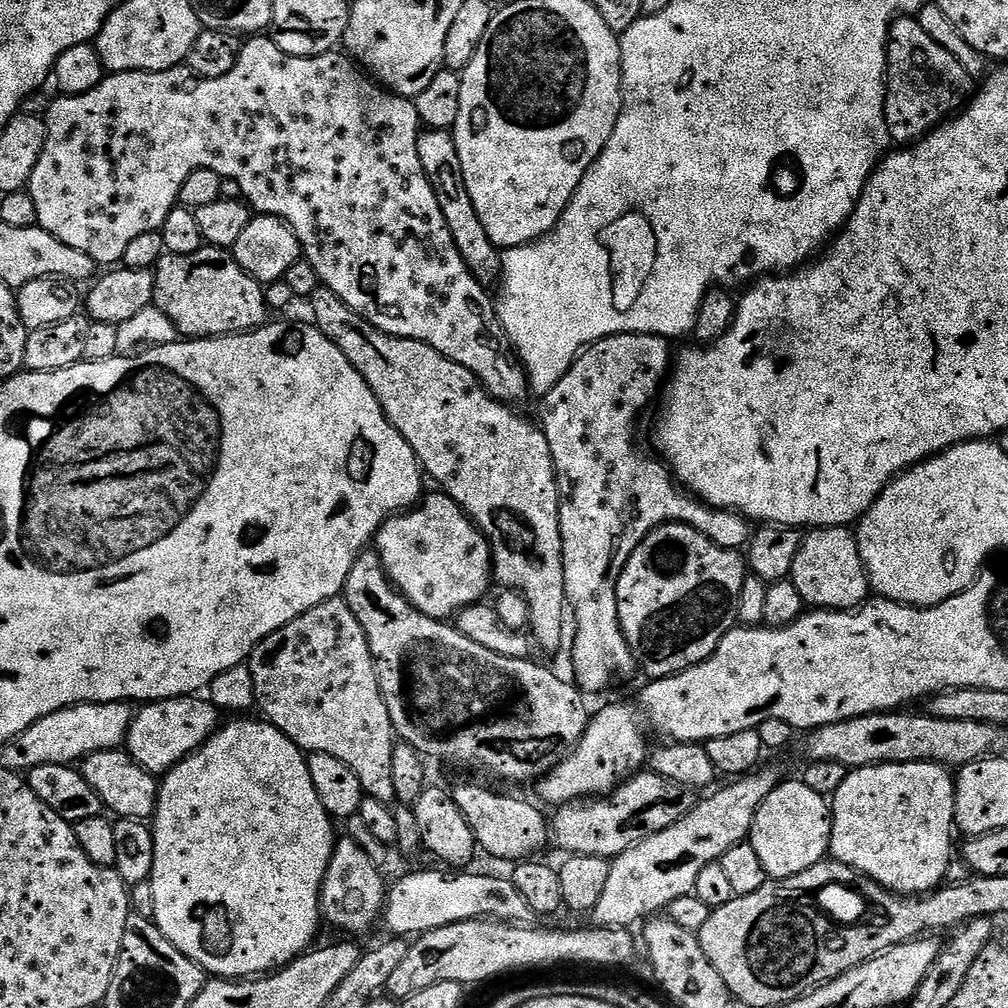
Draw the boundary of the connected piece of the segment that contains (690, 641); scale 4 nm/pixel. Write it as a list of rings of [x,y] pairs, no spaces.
[[[660,524],[650,534],[646,534],[646,538],[640,543],[638,550],[634,550],[634,554],[630,554],[630,558],[616,583],[618,622],[622,626],[622,634],[634,654],[639,671],[641,673],[644,671],[648,678],[652,680],[661,680],[667,676],[684,672],[688,668],[693,668],[694,665],[710,658],[714,654],[714,650],[718,650],[724,635],[737,627],[738,598],[742,594],[742,582],[745,575],[746,560],[737,549],[718,546],[714,542],[710,542],[710,538],[706,538],[706,534],[698,534],[698,530],[694,530],[690,526],[685,524]]]

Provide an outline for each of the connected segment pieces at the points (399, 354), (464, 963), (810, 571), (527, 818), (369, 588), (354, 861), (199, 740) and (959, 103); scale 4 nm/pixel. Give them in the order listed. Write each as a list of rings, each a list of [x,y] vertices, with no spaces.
[[[322,286],[316,291],[310,298],[310,304],[312,304],[313,316],[311,316],[311,319],[314,321],[316,327],[322,330],[322,334],[326,334],[326,338],[330,338],[330,342],[334,342],[334,346],[338,346],[338,350],[342,350],[342,354],[346,354],[346,358],[352,363],[354,370],[358,370],[358,374],[362,374],[362,378],[370,386],[374,398],[378,398],[378,402],[386,414],[386,418],[394,426],[394,430],[398,430],[398,434],[402,434],[402,438],[406,438],[406,442],[410,442],[410,450],[414,450],[414,454],[420,462],[421,469],[427,475],[429,472],[440,483],[437,485],[439,485],[447,496],[454,498],[454,502],[458,502],[458,506],[472,519],[473,524],[484,535],[484,539],[488,542],[488,549],[492,552],[492,575],[495,583],[497,585],[501,584],[499,586],[501,589],[521,592],[526,598],[526,602],[530,606],[528,623],[535,643],[539,647],[541,644],[548,652],[558,651],[560,643],[564,640],[564,612],[566,616],[568,595],[566,594],[566,586],[564,585],[562,530],[560,529],[560,491],[558,490],[558,482],[556,481],[554,458],[550,454],[550,442],[546,442],[546,434],[543,427],[536,422],[531,424],[526,417],[519,416],[516,413],[517,409],[515,407],[503,404],[501,400],[495,400],[480,385],[480,379],[474,374],[470,374],[470,370],[466,370],[466,366],[458,366],[458,362],[454,362],[450,358],[438,354],[438,350],[434,350],[428,344],[423,344],[417,340],[404,340],[400,336],[391,336],[382,330],[378,330],[366,317],[358,315],[353,308],[346,306],[346,302],[342,302],[342,298],[338,298],[338,294],[334,294],[329,288]]]
[[[467,920],[454,922],[450,926],[442,926],[438,930],[422,932],[409,943],[406,959],[390,974],[386,992],[391,999],[402,1002],[410,998],[412,992],[426,990],[426,986],[434,986],[438,982],[458,982],[465,986],[484,984],[495,976],[504,976],[507,972],[516,972],[519,968],[548,968],[551,964],[601,964],[604,968],[612,968],[615,964],[628,964],[638,952],[638,940],[627,928],[598,928],[587,926],[577,932],[563,932],[560,928],[531,928],[528,922],[509,922],[507,920]]]
[[[847,527],[809,531],[800,541],[790,579],[798,586],[805,605],[816,610],[855,610],[870,596],[868,571],[864,568],[856,537]]]
[[[460,784],[451,789],[451,798],[462,810],[470,830],[474,830],[479,851],[496,860],[523,862],[537,855],[539,848],[550,844],[550,820],[543,816],[528,800],[515,800],[512,796],[499,796],[480,784]]]
[[[365,550],[350,566],[350,574],[344,583],[342,593],[344,600],[354,610],[354,618],[358,618],[362,630],[366,630],[366,638],[370,646],[370,654],[376,663],[376,673],[378,682],[382,690],[382,698],[386,702],[386,710],[390,710],[392,726],[396,730],[396,735],[401,741],[410,746],[414,746],[425,757],[437,756],[440,760],[453,760],[456,764],[477,764],[484,772],[496,772],[500,780],[513,780],[516,784],[524,784],[527,780],[539,781],[540,777],[548,775],[553,768],[556,768],[571,753],[572,749],[582,738],[585,730],[588,729],[590,711],[584,705],[585,693],[576,687],[575,683],[563,680],[560,676],[555,676],[548,668],[543,668],[540,664],[535,664],[532,658],[519,660],[518,658],[506,658],[502,654],[494,654],[494,650],[486,650],[486,646],[478,646],[478,642],[470,642],[466,634],[462,634],[451,623],[443,620],[435,620],[426,614],[419,612],[406,597],[396,591],[392,581],[388,579],[386,570],[380,561],[380,555],[375,550]]]
[[[350,838],[337,839],[336,849],[330,860],[330,866],[324,875],[324,889],[320,892],[320,910],[325,921],[336,928],[345,928],[348,932],[364,932],[372,923],[381,919],[386,899],[386,883],[380,877],[381,869],[372,861],[370,854]]]
[[[203,695],[179,696],[169,700],[154,700],[143,705],[141,712],[137,711],[132,718],[132,724],[128,728],[128,739],[126,741],[126,751],[138,766],[142,766],[153,776],[160,778],[169,768],[173,768],[178,762],[182,762],[187,756],[197,752],[201,746],[207,742],[212,733],[221,727],[222,712],[212,704],[210,699]]]
[[[901,14],[888,27],[888,75],[884,113],[888,135],[897,145],[911,146],[957,115],[969,103],[974,79],[954,54],[930,38],[917,17]]]

